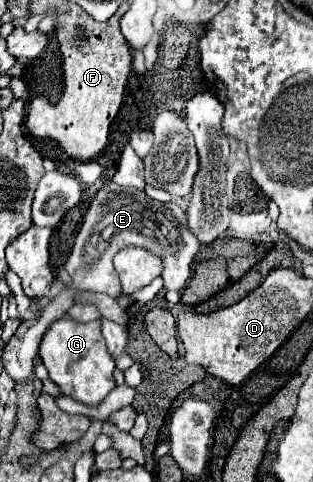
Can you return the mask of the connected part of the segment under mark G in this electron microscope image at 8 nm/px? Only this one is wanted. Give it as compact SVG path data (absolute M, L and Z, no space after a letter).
M67 317L55 321L41 339L39 357L49 371L49 379L59 385L61 393L73 397L87 407L97 407L115 389L115 359L107 351L97 321L73 323Z

